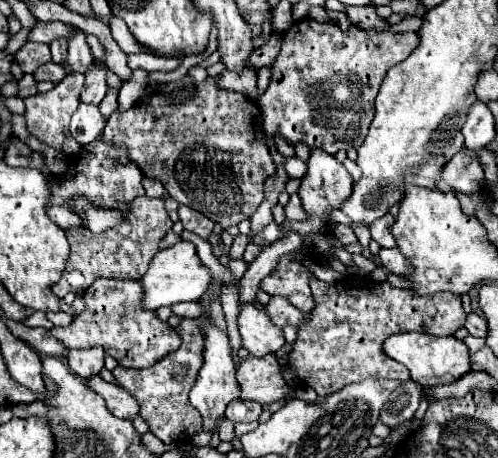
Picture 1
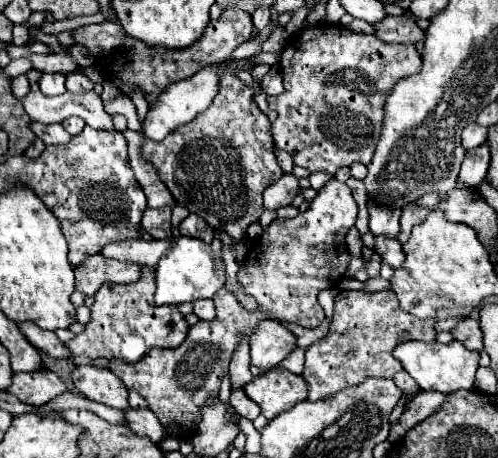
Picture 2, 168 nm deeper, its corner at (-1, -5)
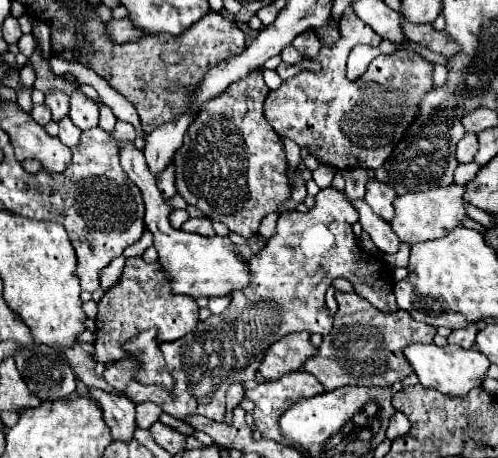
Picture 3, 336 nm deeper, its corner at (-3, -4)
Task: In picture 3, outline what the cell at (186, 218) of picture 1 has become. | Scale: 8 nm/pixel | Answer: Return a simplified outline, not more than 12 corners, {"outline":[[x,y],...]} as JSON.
{"outline":[[205,217],[189,219],[183,223],[183,231],[215,235],[211,221]]}

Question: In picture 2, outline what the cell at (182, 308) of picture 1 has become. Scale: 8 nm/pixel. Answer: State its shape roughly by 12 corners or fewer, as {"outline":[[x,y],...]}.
{"outline":[[213,300],[193,302],[201,320],[215,318]]}

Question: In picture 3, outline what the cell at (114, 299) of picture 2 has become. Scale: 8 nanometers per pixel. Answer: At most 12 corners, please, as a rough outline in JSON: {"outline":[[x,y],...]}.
{"outline":[[125,261],[99,301],[99,363],[129,357],[125,343],[157,327],[177,341],[199,307],[173,295],[159,263]]}

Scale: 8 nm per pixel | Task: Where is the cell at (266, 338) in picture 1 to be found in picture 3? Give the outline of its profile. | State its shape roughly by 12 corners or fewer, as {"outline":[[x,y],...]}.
{"outline":[[307,331],[275,341],[259,373],[277,379],[315,355]]}

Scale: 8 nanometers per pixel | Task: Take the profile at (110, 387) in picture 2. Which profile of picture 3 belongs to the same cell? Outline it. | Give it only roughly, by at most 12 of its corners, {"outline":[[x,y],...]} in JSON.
{"outline":[[89,387],[113,439],[129,441],[135,405],[125,395]]}

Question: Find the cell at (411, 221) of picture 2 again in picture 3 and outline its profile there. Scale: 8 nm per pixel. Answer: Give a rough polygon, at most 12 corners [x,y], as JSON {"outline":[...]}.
{"outline":[[451,183],[395,197],[393,231],[409,245],[447,235],[467,215]]}

